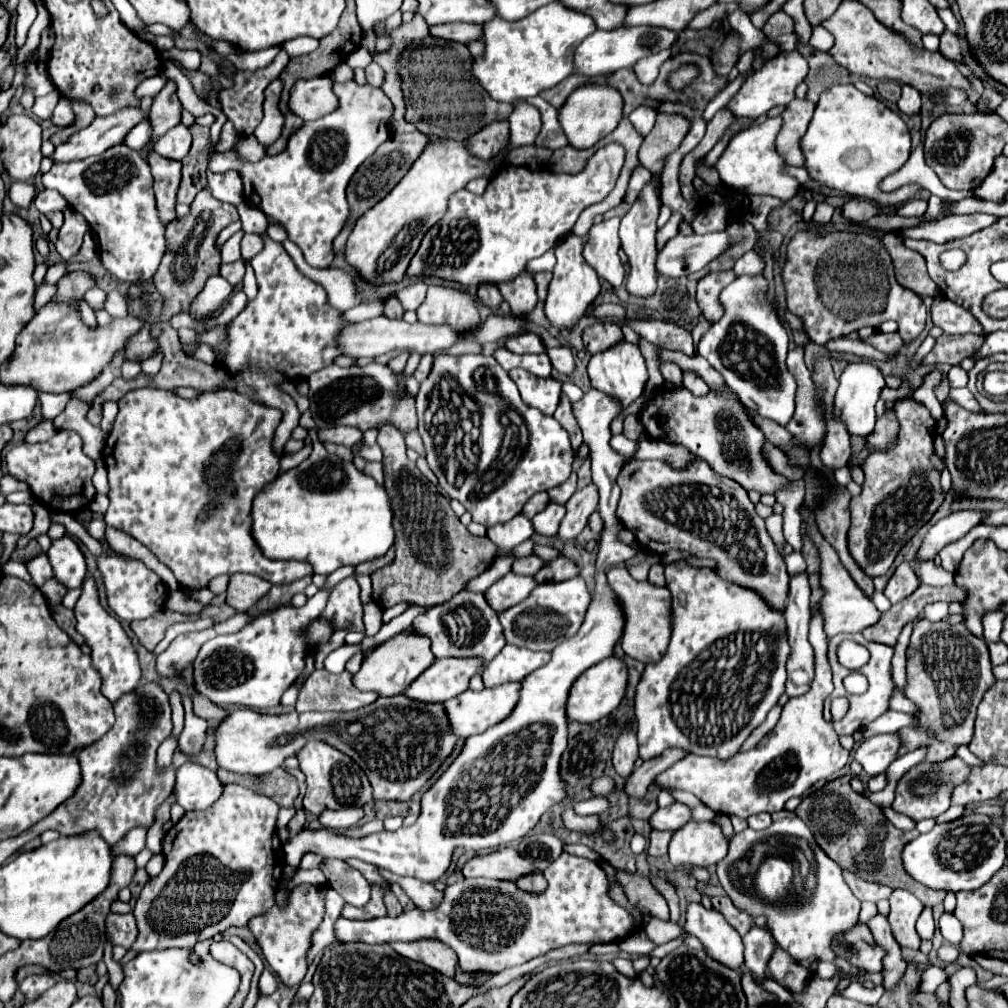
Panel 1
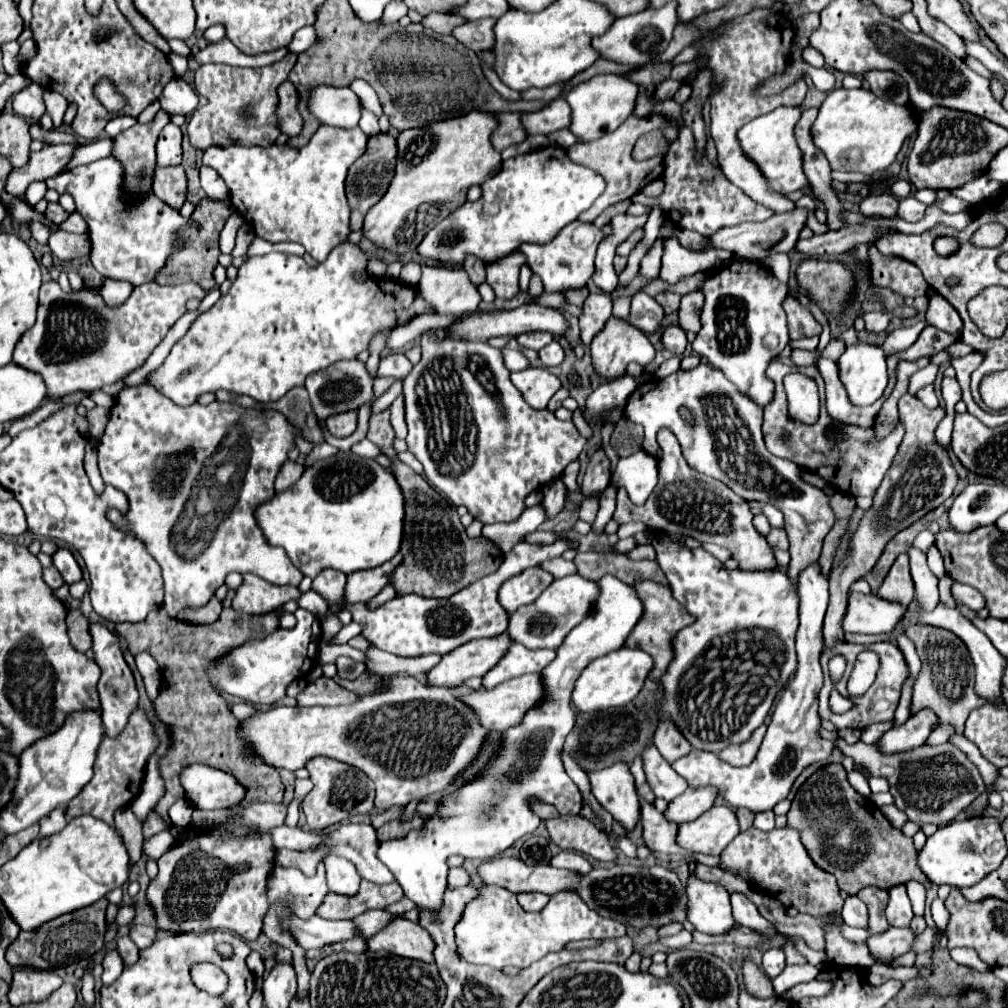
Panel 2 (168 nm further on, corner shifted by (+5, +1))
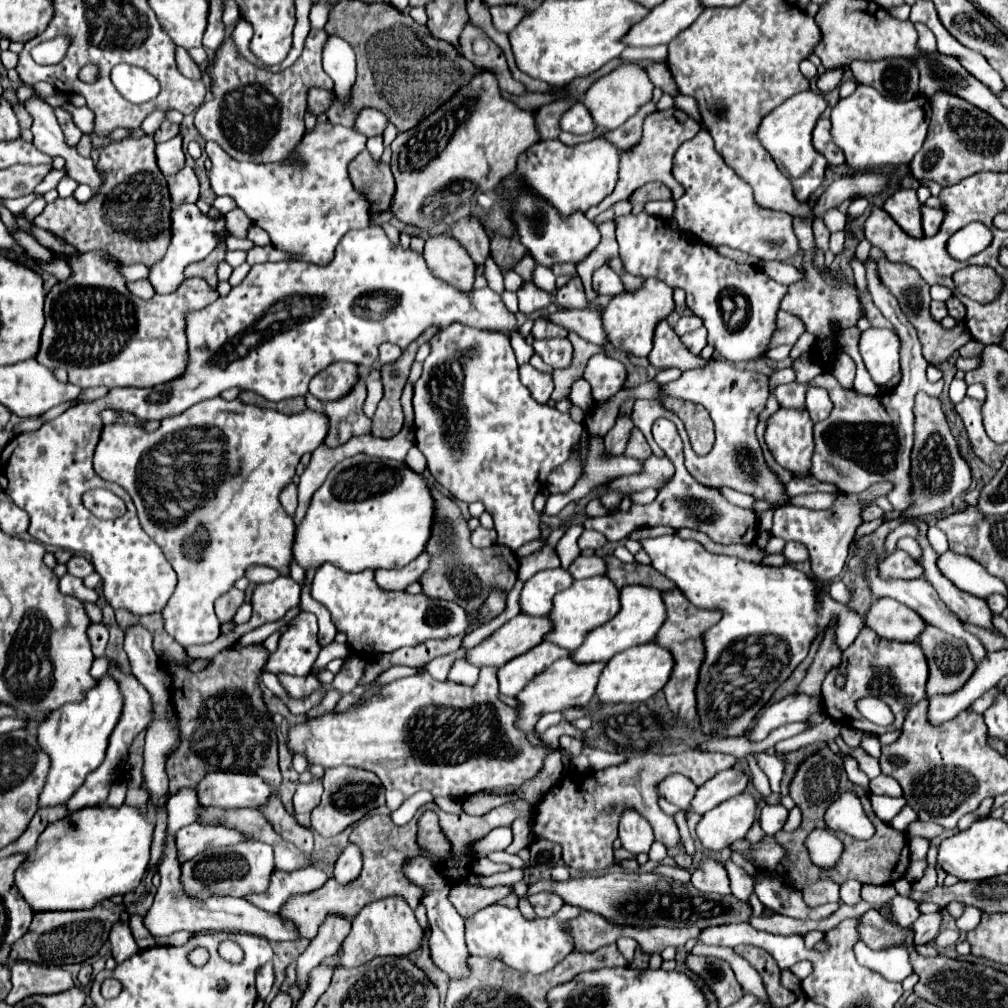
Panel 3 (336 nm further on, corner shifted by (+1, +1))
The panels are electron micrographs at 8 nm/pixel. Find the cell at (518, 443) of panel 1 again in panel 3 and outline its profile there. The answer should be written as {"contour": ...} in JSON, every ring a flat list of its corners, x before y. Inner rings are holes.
{"contour":[[450,324,448,328,440,330,434,334,434,338,430,340,430,356,424,360,424,370,422,370,422,376,414,382,414,398,412,398,412,404,414,404,414,434,416,434,416,446,418,450,426,456,428,460,428,470,430,474,434,476,434,480,438,484,442,484,456,500,462,500,466,504,470,502,482,502,486,506,486,512,494,518,494,526,496,526,496,532,498,532,498,542,512,548,514,552,532,542,532,540,538,540,542,536,540,532,540,514,534,510,532,506,532,500,534,496,538,494,538,490,544,488,546,484,546,478,550,476,550,472,558,466,562,466,564,462,568,462,574,454,576,454,576,446,580,444,582,440,582,424,576,424,570,414,562,414,558,412,556,408,550,408,550,406,542,406,538,404,526,386,522,386,522,382,518,380,518,364,516,364,516,358,514,358,514,352,512,352,512,346,510,346,510,338,502,332,488,332,488,330,478,330,478,328,472,328,472,326,464,326,464,324],[460,356,460,364,462,364,462,372,464,372,464,380,458,384,460,388,456,390,456,384,454,380,450,378,450,364,452,360]]}

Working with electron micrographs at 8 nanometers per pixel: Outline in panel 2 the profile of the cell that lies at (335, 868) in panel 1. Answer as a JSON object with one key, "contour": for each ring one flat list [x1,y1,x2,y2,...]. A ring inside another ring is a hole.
{"contour":[[328,856,324,860,326,864,326,876,328,876,328,888,336,894,354,896,360,886,360,874,356,868,352,868,352,862,338,856]]}

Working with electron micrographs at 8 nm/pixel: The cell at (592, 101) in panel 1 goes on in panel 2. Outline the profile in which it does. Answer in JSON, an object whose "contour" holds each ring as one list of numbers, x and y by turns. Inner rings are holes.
{"contour":[[598,74,574,86,572,92,566,96,566,102,572,108,570,130,582,140,596,140,602,138,604,134,614,132,634,112,638,92,640,92,638,84,620,74]]}

